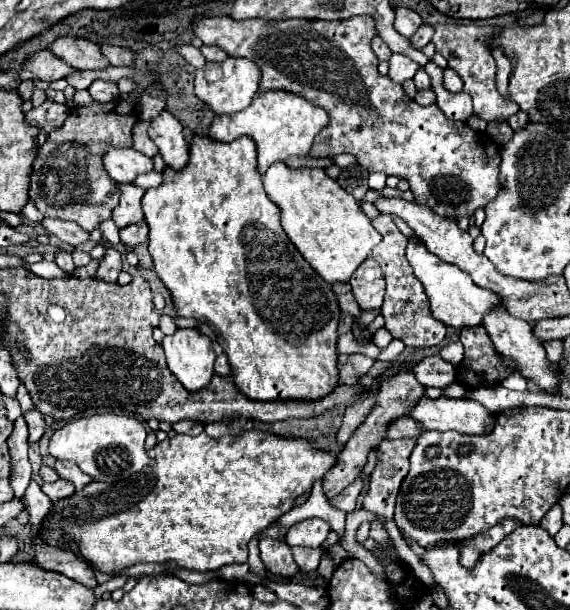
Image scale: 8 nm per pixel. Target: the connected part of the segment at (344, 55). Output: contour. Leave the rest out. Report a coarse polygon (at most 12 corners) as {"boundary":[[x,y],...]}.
{"boundary":[[371,16],[195,22],[203,44],[329,114],[415,202],[471,216],[499,146],[377,72]]}

